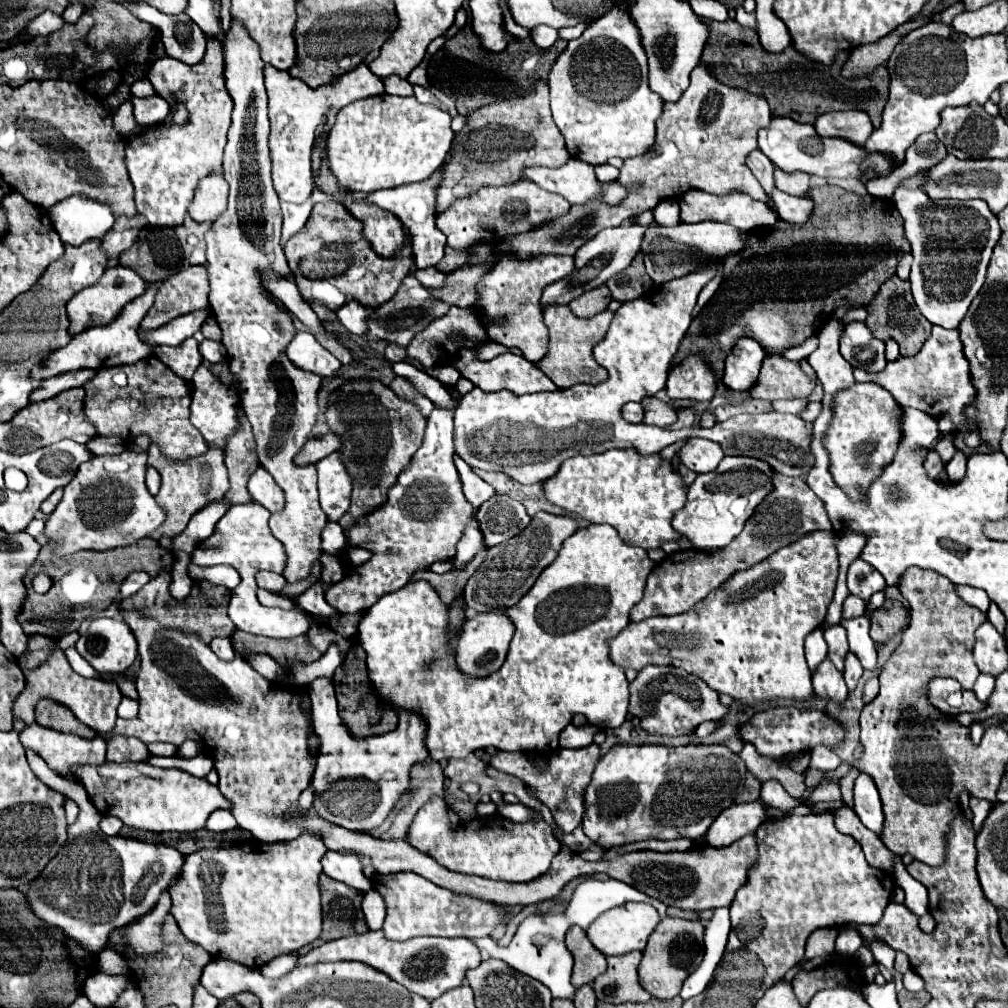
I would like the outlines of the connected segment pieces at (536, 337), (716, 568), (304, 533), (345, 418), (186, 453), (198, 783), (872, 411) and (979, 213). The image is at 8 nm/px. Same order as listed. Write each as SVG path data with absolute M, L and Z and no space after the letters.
M501 255L495 267L481 277L477 287L477 295L483 297L475 301L475 309L479 309L479 313L485 313L485 317L509 317L509 321L493 325L493 329L489 329L489 337L509 349L521 349L529 361L539 361L547 353L547 327L543 325L543 309L539 305L541 291L545 285L569 275L571 269L573 257L569 255L541 255L527 257L525 261L519 261L515 255Z
M777 473L773 477L773 493L755 509L753 517L745 523L745 529L733 539L719 555L711 555L699 549L677 551L665 561L655 565L647 577L647 589L643 599L631 609L631 621L641 621L655 615L679 615L695 607L697 601L705 599L709 591L719 589L735 571L749 569L781 547L801 539L811 531L829 531L831 521L819 497L809 489L801 477L785 477Z
M233 21L229 33L225 35L223 41L225 49L225 79L227 79L227 89L233 97L233 123L229 127L227 135L227 147L225 147L225 157L223 157L223 169L225 169L225 181L229 183L229 207L225 213L221 213L211 229L205 233L205 243L207 243L207 263L209 263L209 283L211 283L211 293L209 293L209 303L211 309L217 317L217 323L223 331L221 343L227 349L227 359L231 371L241 379L239 383L239 395L241 395L241 407L253 427L253 435L257 439L257 453L259 453L259 463L263 469L267 469L277 485L285 491L285 509L281 513L273 513L269 519L269 527L273 535L285 545L287 551L287 569L283 577L287 581L297 581L309 575L311 563L321 557L321 531L327 525L325 513L321 513L321 505L317 501L317 471L315 465L307 467L297 467L293 463L293 457L297 451L305 445L309 439L309 431L315 425L319 407L317 407L317 391L321 385L321 377L315 373L305 373L303 369L297 369L285 353L287 345L293 341L297 335L297 329L293 325L291 313L279 305L273 297L271 291L261 285L261 277L273 269L273 273L281 273L281 277L291 279L291 269L287 265L287 259L283 255L283 247L279 243L281 239L281 209L279 209L279 199L271 183L271 159L269 159L269 119L267 119L267 93L263 85L263 61L259 57L259 47L247 33L247 29Z
M347 379L329 395L325 423L337 437L341 437L339 453L347 473L353 477L351 507L339 521L343 529L349 529L359 517L373 513L387 501L387 491L395 485L399 473L421 447L425 419L415 405L397 397L381 381Z
M155 355L145 357L135 365L101 369L91 381L83 385L83 389L83 411L87 421L97 429L99 437L119 437L129 447L139 435L147 435L149 441L173 461L191 459L203 455L209 449L207 441L197 429L193 429L189 421L191 385L167 369L165 363Z
M105 763L85 765L77 769L79 781L85 785L89 799L101 815L115 815L125 825L147 831L199 831L209 815L217 809L229 809L229 801L221 797L217 785L197 779L181 769L161 769L149 763Z
M855 383L849 389L841 389L833 399L831 423L823 437L833 481L853 501L863 501L869 483L873 483L873 479L885 471L885 465L893 461L901 443L901 433L901 407L887 389L873 383Z
M899 187L893 193L893 203L905 221L905 237L911 243L913 265L909 281L915 305L933 325L959 327L985 281L993 247L999 241L997 217L981 199L931 201L919 189Z

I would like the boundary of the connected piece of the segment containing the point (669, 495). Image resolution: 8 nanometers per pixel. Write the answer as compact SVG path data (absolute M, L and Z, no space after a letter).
M609 449L601 455L589 455L589 457L573 457L561 465L561 469L549 479L541 483L543 493L549 503L581 515L589 523L607 523L619 531L623 541L627 541L633 547L641 547L645 551L657 549L663 543L679 541L681 533L677 533L671 525L673 513L677 509L683 509L685 497L687 497L687 485L683 481L683 475L673 467L671 461L663 459L661 453L653 453L651 457L645 457L637 453L637 449Z

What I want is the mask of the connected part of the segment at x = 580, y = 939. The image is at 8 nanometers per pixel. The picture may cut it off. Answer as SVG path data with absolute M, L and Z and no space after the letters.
M577 925L571 927L565 937L565 943L575 959L573 979L571 979L571 983L575 987L581 987L585 983L593 983L597 975L605 973L607 957L589 941L585 929L581 929Z

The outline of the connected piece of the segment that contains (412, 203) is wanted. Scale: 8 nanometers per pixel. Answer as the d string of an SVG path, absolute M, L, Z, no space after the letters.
M435 171L427 181L413 183L413 185L401 185L397 189L385 189L385 191L365 195L365 201L369 205L377 205L385 211L391 211L395 217L401 219L401 223L405 225L405 229L411 235L413 259L415 259L415 267L419 267L419 269L437 265L443 259L443 249L447 243L447 237L435 227L435 189L437 189L439 181L441 181L439 171Z

